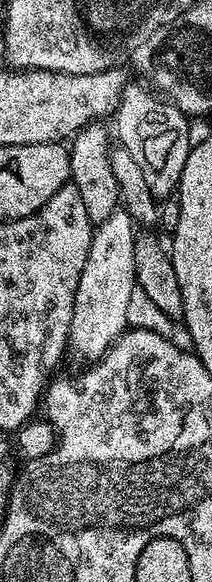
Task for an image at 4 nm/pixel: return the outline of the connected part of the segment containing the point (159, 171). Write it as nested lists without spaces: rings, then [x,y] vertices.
[[[129,83],[120,88],[121,100],[115,112],[115,139],[139,164],[143,178],[147,180],[147,189],[151,189],[153,196],[162,201],[180,188],[183,165],[187,165],[187,157],[191,150],[190,120],[168,99],[154,93],[148,86],[145,87]]]

